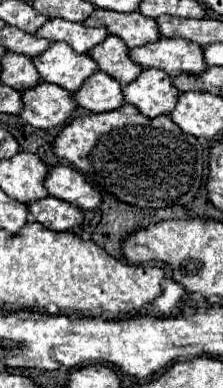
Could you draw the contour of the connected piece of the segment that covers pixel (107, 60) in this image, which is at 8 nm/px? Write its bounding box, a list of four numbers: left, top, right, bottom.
[88,35,142,85]

